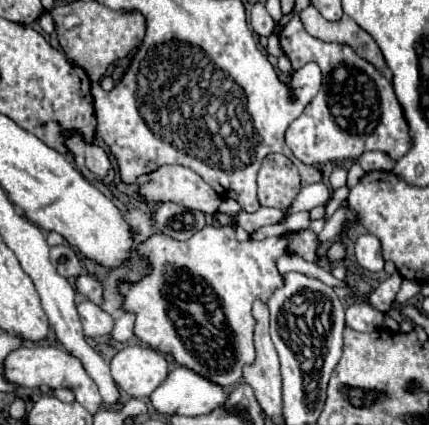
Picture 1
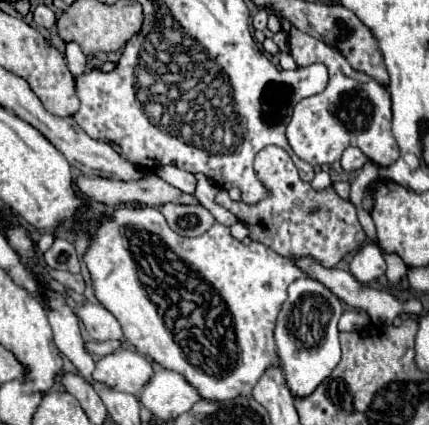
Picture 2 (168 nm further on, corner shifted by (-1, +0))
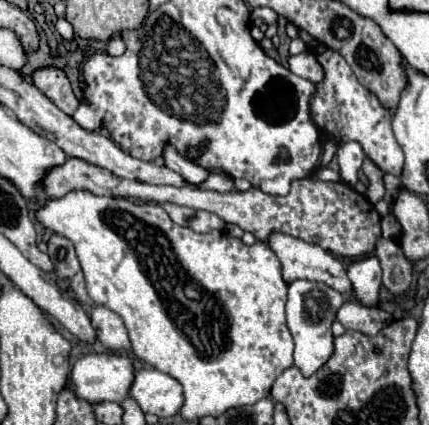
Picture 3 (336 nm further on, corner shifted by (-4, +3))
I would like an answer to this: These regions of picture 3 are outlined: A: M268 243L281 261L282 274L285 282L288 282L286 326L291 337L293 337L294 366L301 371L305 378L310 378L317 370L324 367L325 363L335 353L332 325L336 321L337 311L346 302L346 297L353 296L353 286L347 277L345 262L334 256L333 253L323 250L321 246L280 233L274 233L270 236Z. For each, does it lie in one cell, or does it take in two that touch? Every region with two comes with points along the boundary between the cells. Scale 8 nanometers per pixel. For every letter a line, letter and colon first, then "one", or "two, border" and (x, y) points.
A: two, border (288, 283), (300, 278), (320, 281), (333, 287), (345, 297)

